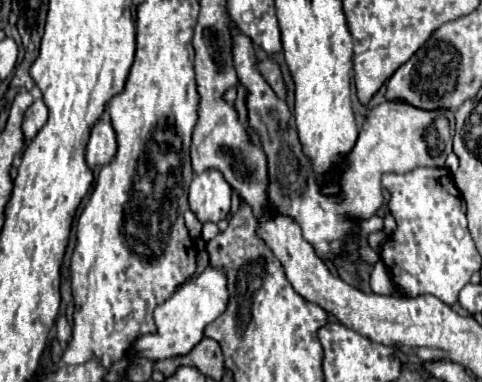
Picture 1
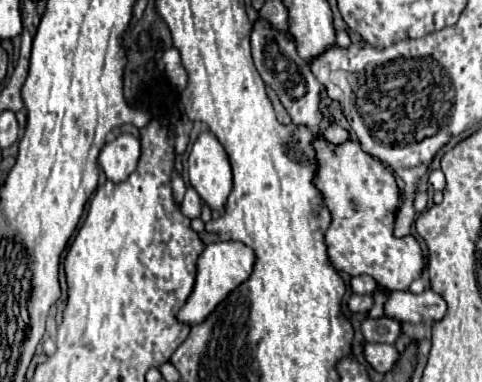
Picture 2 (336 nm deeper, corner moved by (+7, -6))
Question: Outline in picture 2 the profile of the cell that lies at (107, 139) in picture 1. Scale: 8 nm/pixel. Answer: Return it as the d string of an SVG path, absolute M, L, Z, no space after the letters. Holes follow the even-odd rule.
M121 134L117 136L113 142L107 142L99 154L99 166L103 168L105 176L111 180L111 182L123 182L125 178L129 178L129 174L137 168L137 162L139 162L139 156L141 156L141 142L139 138L131 136L131 134Z

